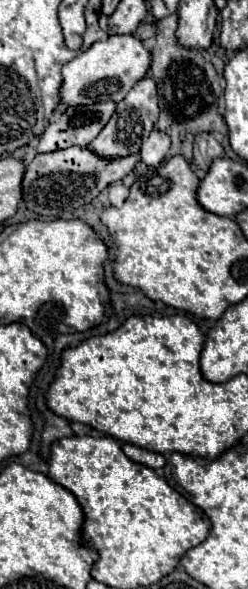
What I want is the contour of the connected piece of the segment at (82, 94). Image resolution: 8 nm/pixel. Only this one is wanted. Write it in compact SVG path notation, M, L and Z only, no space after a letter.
M110 35L106 41L94 43L90 49L82 51L78 57L62 67L60 103L68 107L92 105L98 101L122 101L126 93L134 87L138 79L148 73L150 53L134 35Z

